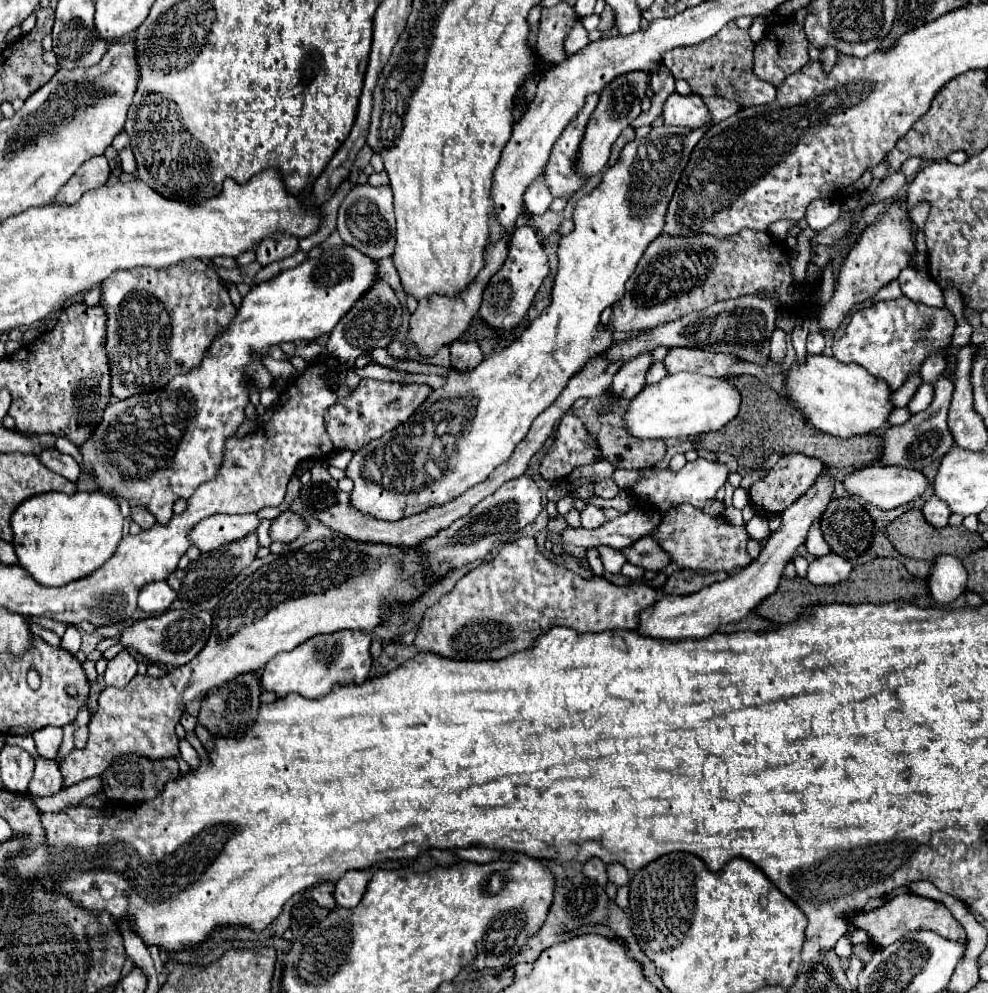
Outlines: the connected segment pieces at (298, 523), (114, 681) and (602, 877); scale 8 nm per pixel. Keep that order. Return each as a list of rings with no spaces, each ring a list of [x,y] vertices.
[[[282,512],[270,526],[270,538],[272,542],[284,542],[290,544],[306,530],[306,522],[294,514],[294,512]]]
[[[122,650],[108,662],[102,680],[106,686],[124,688],[134,676],[136,676],[136,658],[128,650]]]
[[[590,858],[588,862],[584,862],[582,864],[582,874],[586,874],[592,880],[596,880],[600,886],[606,886],[606,882],[608,882],[606,864],[600,858]]]

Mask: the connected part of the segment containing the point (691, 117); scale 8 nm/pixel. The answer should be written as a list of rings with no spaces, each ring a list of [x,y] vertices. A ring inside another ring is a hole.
[[[670,94],[664,108],[662,118],[666,126],[686,126],[686,128],[698,128],[710,120],[710,112],[702,104],[702,100],[696,94]]]

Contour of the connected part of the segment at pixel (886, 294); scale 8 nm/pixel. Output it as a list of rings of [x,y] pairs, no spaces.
[[[892,280],[890,284],[886,284],[876,296],[872,296],[874,302],[880,302],[880,300],[890,300],[890,298],[898,298],[902,296],[902,290],[900,290],[900,284],[898,280]]]

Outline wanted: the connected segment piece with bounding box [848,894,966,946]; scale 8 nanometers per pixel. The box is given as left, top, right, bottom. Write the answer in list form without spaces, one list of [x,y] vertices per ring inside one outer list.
[[[898,894],[892,900],[888,900],[882,908],[876,908],[872,912],[848,914],[848,920],[856,928],[866,930],[874,938],[874,944],[878,946],[894,944],[894,940],[906,936],[908,932],[918,932],[918,930],[930,930],[940,936],[966,936],[964,928],[958,924],[958,920],[950,914],[946,906],[942,906],[940,902],[928,900],[928,898],[918,898],[914,894]]]

